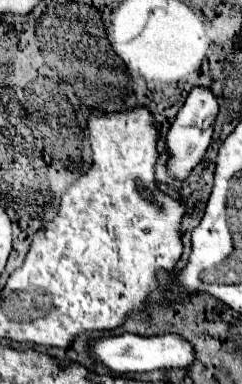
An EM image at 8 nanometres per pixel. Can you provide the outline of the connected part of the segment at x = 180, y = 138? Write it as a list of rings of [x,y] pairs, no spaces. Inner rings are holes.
[[[195,87],[195,91],[191,89],[185,105],[177,113],[177,119],[173,121],[173,125],[167,133],[167,149],[173,155],[169,159],[169,173],[175,179],[185,179],[187,173],[205,155],[205,149],[209,147],[209,141],[211,141],[211,135],[213,135],[213,125],[215,125],[217,113],[219,113],[219,103],[217,103],[215,93],[211,93],[211,89],[207,89],[207,87]]]

